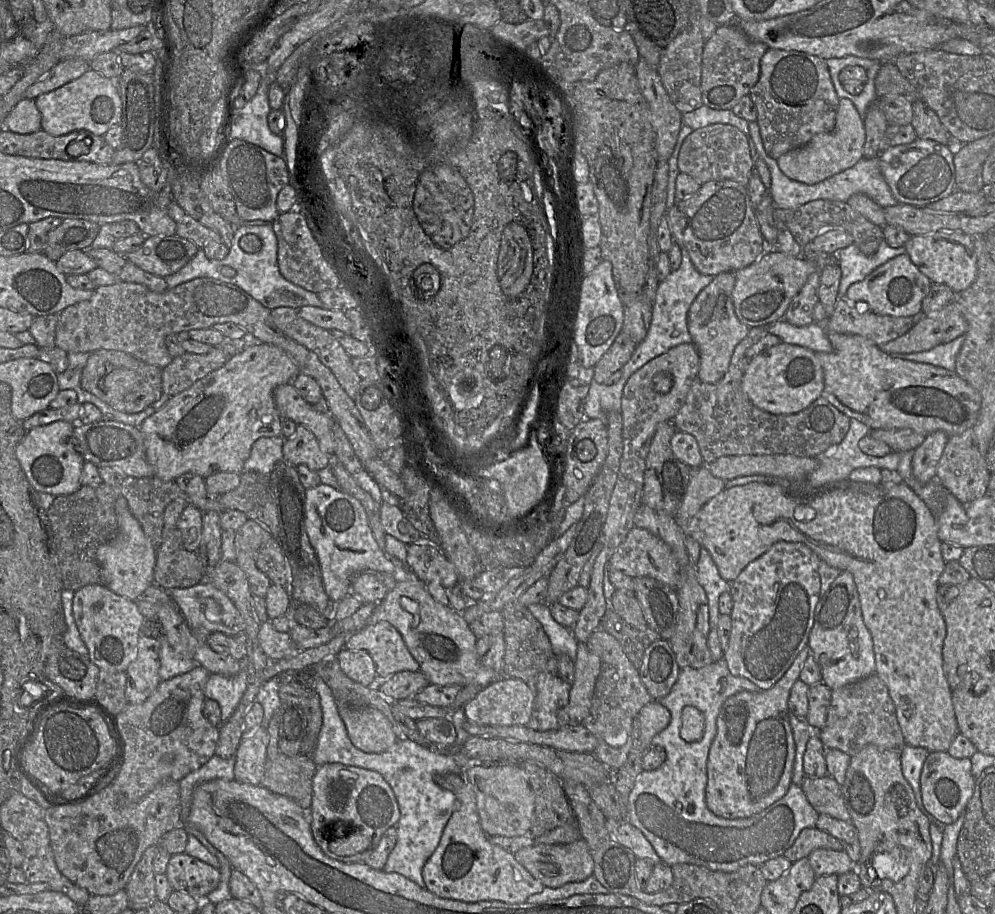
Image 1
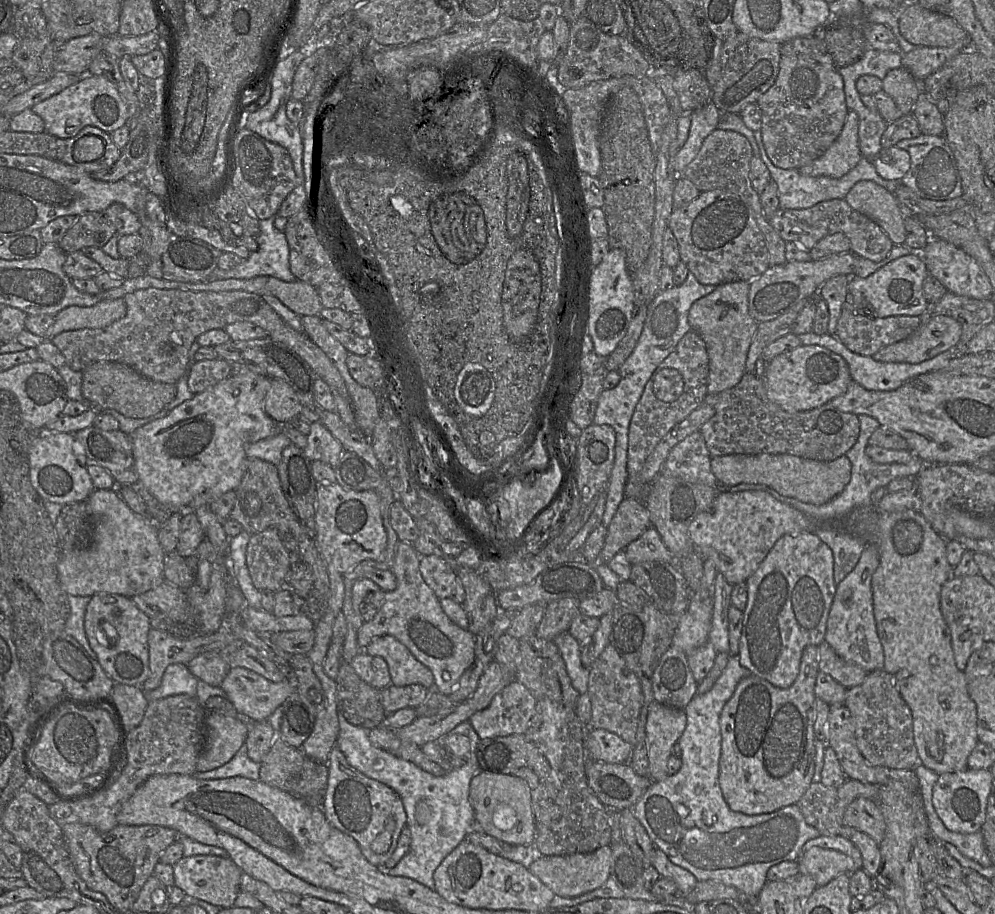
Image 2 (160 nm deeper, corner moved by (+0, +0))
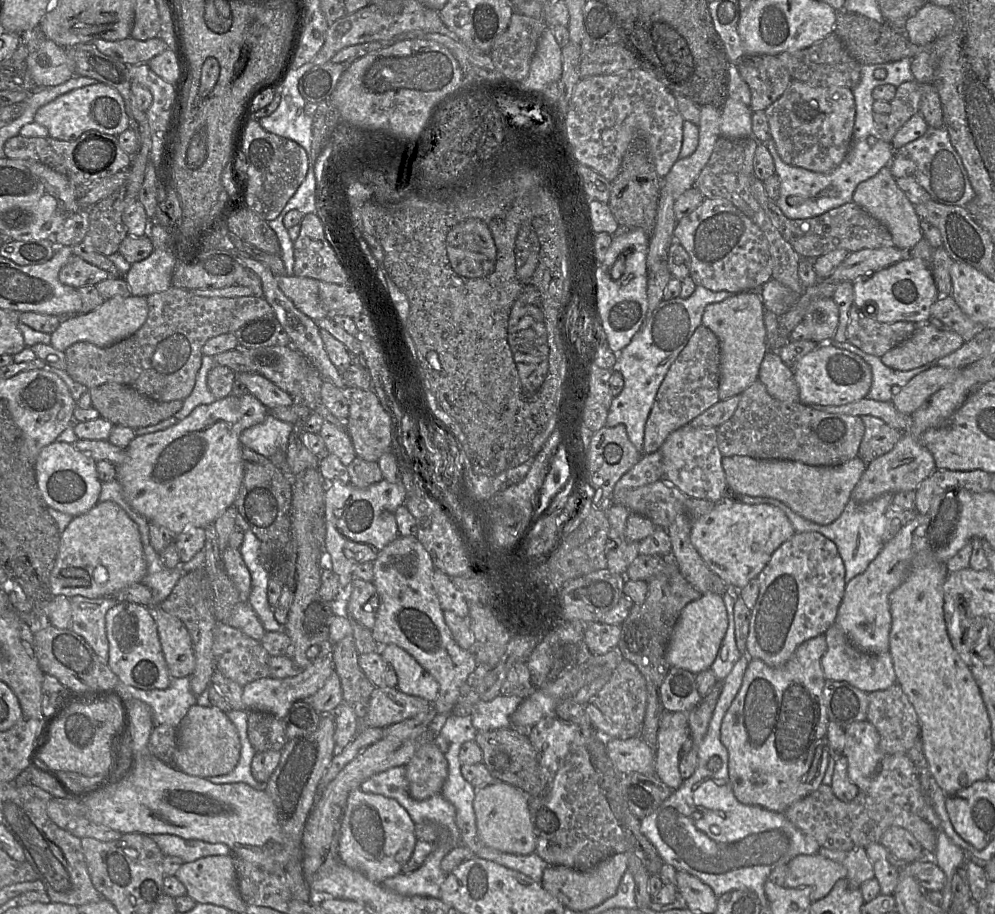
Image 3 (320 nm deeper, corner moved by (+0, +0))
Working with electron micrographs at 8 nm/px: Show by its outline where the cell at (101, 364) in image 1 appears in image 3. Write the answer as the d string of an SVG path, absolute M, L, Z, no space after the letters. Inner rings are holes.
M114 382L90 388L88 391L92 407L99 412L100 417L110 421L113 425L122 425L131 429L155 425L174 416L183 405L182 400L158 402L127 385Z

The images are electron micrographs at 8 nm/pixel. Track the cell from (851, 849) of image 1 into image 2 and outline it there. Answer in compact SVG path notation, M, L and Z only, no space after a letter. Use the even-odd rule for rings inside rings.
M842 826L838 836L852 842L859 849L862 857L862 870L869 877L875 877L881 865L879 844L867 834L849 826Z

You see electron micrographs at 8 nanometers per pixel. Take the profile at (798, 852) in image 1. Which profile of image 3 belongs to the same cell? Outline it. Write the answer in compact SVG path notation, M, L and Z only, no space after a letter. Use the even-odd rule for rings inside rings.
M820 847L818 854L846 868L846 879L850 887L859 889L864 882L874 878L873 866L866 854L865 848L854 848L849 851L841 851Z

